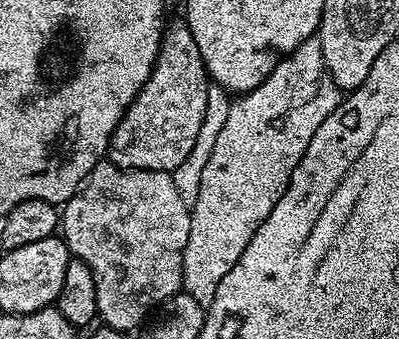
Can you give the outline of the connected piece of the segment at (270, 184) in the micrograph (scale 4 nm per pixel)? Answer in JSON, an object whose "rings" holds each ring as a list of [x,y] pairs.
{"rings":[[[311,38],[302,43],[289,56],[279,59],[272,74],[268,74],[250,92],[241,93],[231,103],[228,110],[228,122],[224,122],[224,130],[220,130],[220,134],[216,134],[216,146],[212,146],[212,154],[208,154],[208,162],[204,162],[204,170],[200,174],[200,194],[190,209],[190,229],[188,230],[188,246],[184,250],[182,283],[185,293],[196,298],[196,302],[200,302],[203,306],[209,306],[212,303],[216,294],[216,286],[220,286],[220,278],[224,278],[224,274],[228,274],[228,270],[232,270],[232,266],[236,266],[236,262],[240,262],[240,254],[244,254],[244,250],[248,250],[248,242],[252,242],[256,230],[260,230],[260,226],[266,221],[268,214],[272,214],[272,206],[276,206],[276,202],[280,202],[284,190],[288,190],[292,170],[296,170],[300,158],[304,158],[304,150],[308,150],[308,142],[312,142],[312,134],[316,134],[316,130],[320,130],[320,122],[324,122],[324,118],[328,118],[328,114],[332,114],[332,110],[336,110],[339,102],[340,89],[335,86],[333,78],[324,66],[324,54],[320,50],[320,42],[317,38]]]}

